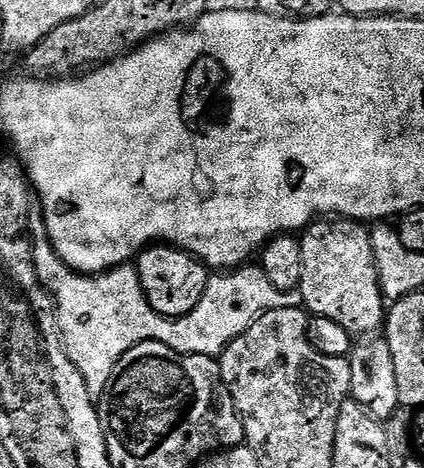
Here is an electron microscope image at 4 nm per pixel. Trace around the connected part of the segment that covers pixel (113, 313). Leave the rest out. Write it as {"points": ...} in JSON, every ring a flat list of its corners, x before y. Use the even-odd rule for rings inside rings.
{"points":[[42,218,32,219,27,233,31,236,37,278,55,302,63,349,85,378,92,398,102,397,117,362,121,362,125,353,141,342,156,340,185,356,218,358,223,355,229,342,240,336,261,314,269,310,299,308,301,304,298,291,277,290,277,286,273,286,273,282,269,282,263,273,262,267,240,266,212,275,201,302,197,302,188,316,162,316,153,310,153,306,149,306,134,267,120,266,98,274,75,272,55,253]]}

